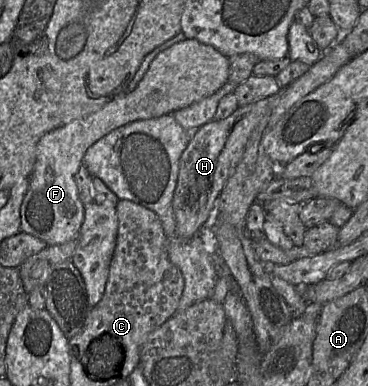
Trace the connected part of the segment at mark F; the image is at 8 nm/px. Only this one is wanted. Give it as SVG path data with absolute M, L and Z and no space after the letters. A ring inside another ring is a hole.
M187 38L160 52L133 91L119 94L100 110L44 134L37 144L36 162L29 177L29 187L20 208L20 232L28 233L41 239L48 246L78 239L79 231L84 221L85 208L78 196L75 175L82 165L87 149L118 127L136 120L172 114L214 94L228 82L229 70L229 58L211 45L201 43L196 39Z

